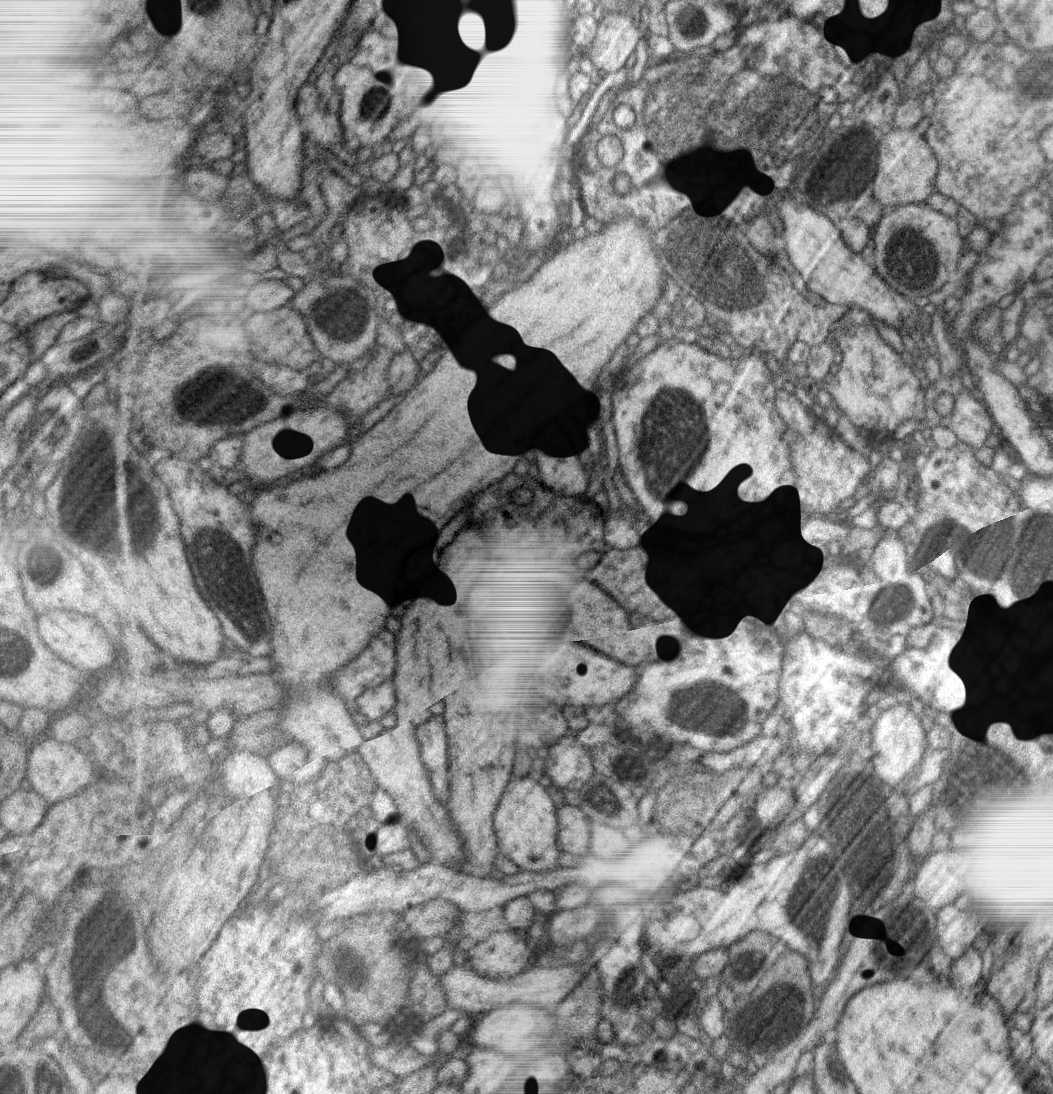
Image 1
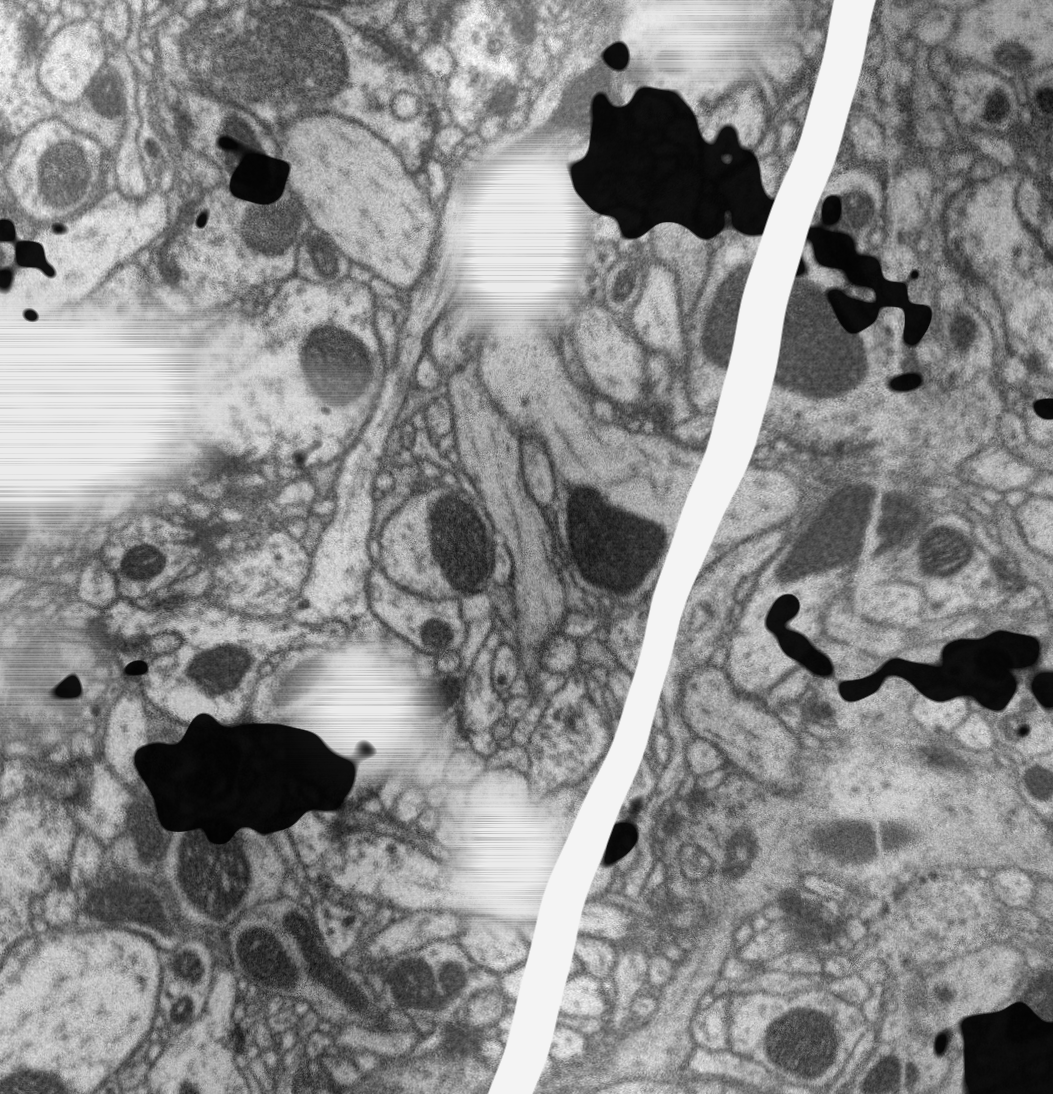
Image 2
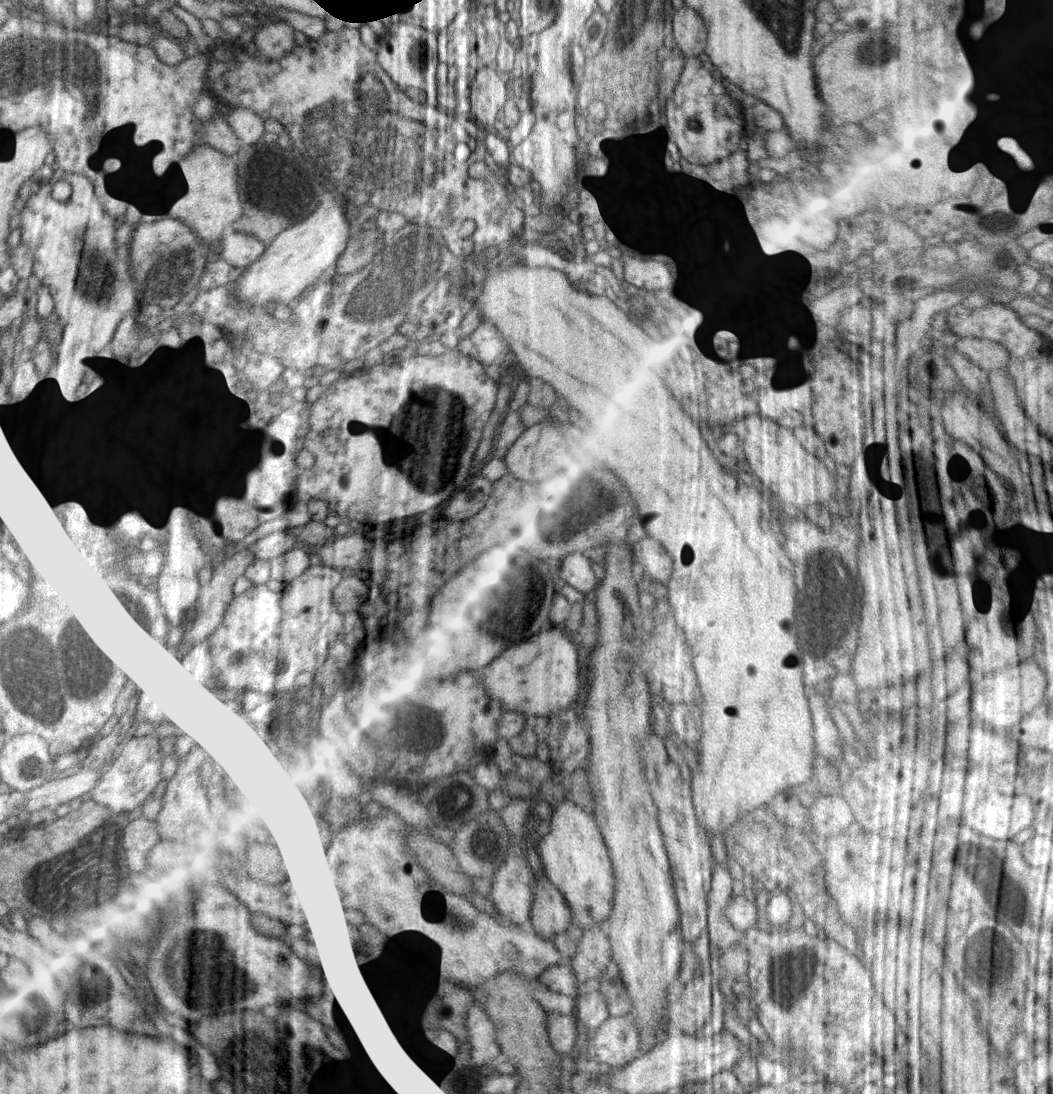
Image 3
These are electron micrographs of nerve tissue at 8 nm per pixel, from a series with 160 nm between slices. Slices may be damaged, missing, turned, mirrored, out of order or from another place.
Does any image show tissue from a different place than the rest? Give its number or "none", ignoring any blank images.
none

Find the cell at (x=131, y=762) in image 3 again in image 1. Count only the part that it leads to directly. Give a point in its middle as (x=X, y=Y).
(x=825, y=689)

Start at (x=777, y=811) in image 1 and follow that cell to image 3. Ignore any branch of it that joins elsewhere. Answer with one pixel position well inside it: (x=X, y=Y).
(x=265, y=863)

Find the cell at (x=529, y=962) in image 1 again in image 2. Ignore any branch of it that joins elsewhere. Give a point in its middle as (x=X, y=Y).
(x=594, y=955)

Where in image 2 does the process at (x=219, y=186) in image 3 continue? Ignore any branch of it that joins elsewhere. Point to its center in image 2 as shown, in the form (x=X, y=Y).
(x=71, y=56)

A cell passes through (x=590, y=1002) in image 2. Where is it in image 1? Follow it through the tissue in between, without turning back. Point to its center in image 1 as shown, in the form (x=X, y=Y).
(x=492, y=1068)

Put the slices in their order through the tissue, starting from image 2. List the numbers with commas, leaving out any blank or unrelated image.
2, 1, 3

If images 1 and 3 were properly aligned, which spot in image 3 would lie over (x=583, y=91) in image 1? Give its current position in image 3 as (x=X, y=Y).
(x=507, y=125)

